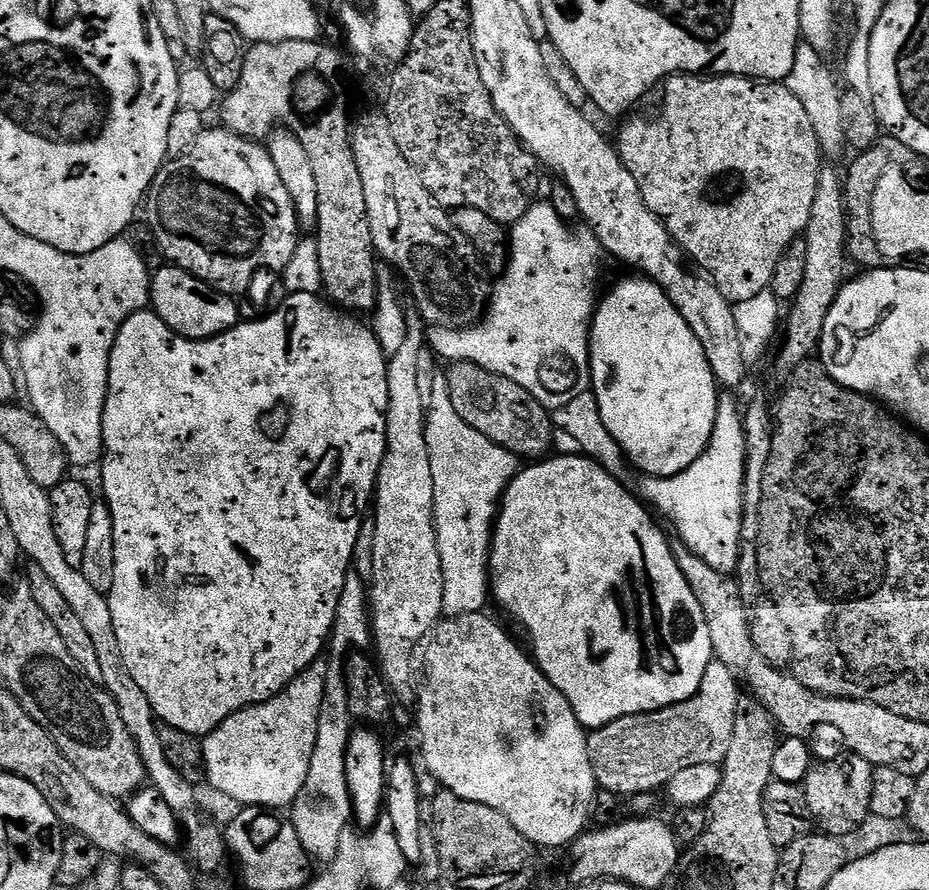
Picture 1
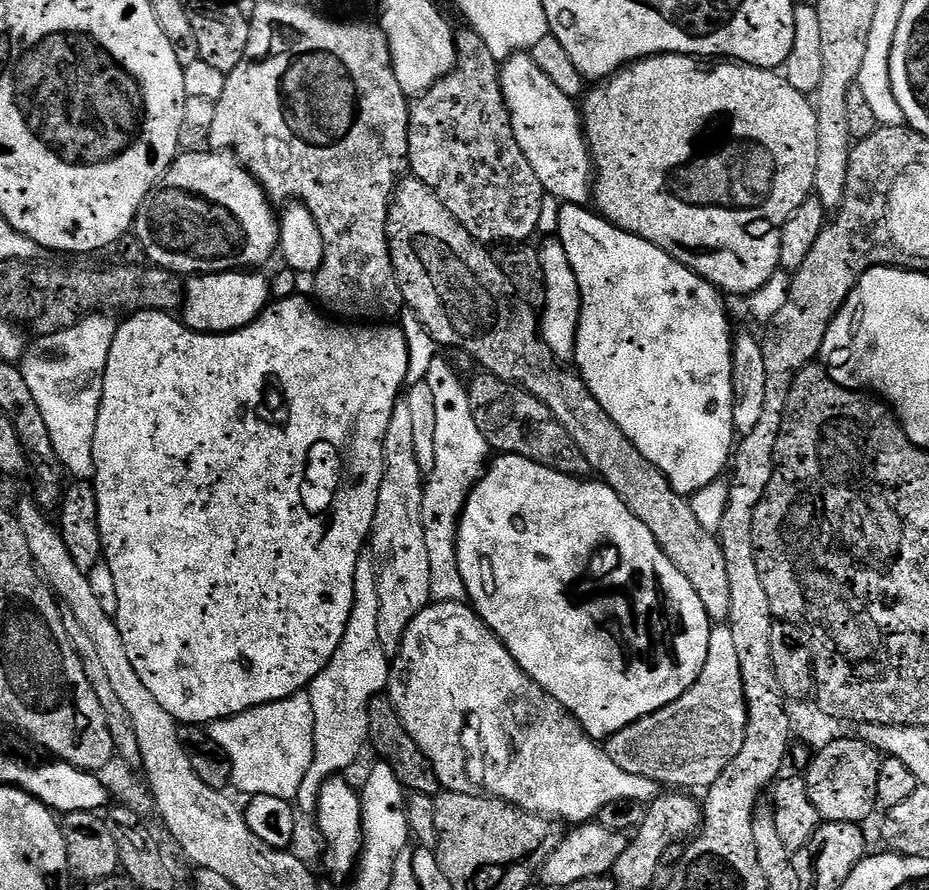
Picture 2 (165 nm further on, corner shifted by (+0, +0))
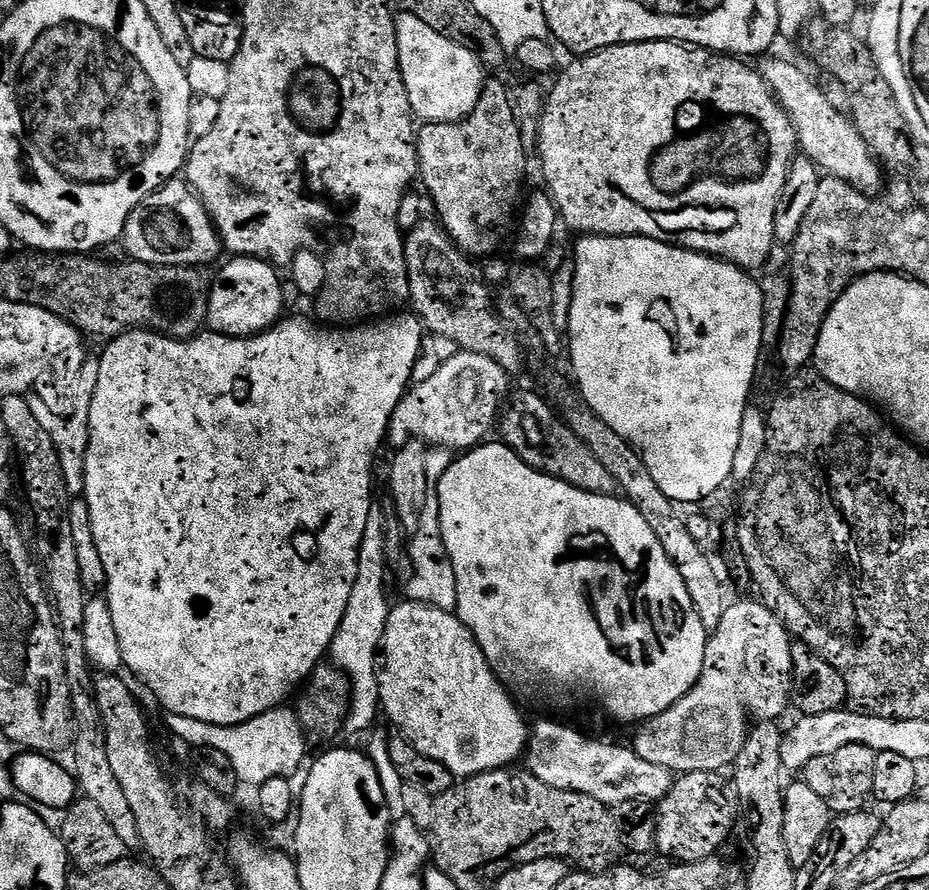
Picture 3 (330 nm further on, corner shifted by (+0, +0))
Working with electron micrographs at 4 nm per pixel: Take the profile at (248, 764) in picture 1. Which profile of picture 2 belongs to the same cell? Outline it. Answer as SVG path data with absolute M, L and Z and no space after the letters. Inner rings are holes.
M307 691L295 692L290 698L251 708L231 720L215 720L210 725L210 735L232 763L232 784L235 787L248 792L249 797L269 796L292 802L295 801L302 786L302 778L306 778L306 770L310 770L310 762L314 758L314 706Z

